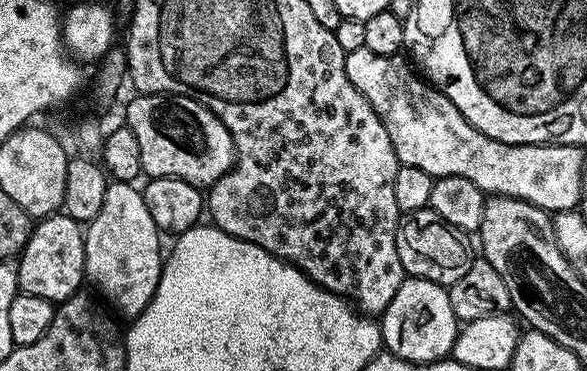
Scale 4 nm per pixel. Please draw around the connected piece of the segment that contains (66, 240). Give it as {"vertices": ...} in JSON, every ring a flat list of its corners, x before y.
{"vertices":[[64,212,40,219,19,255,18,291,60,304,78,293,82,289,81,282,85,281,85,236,82,223]]}

